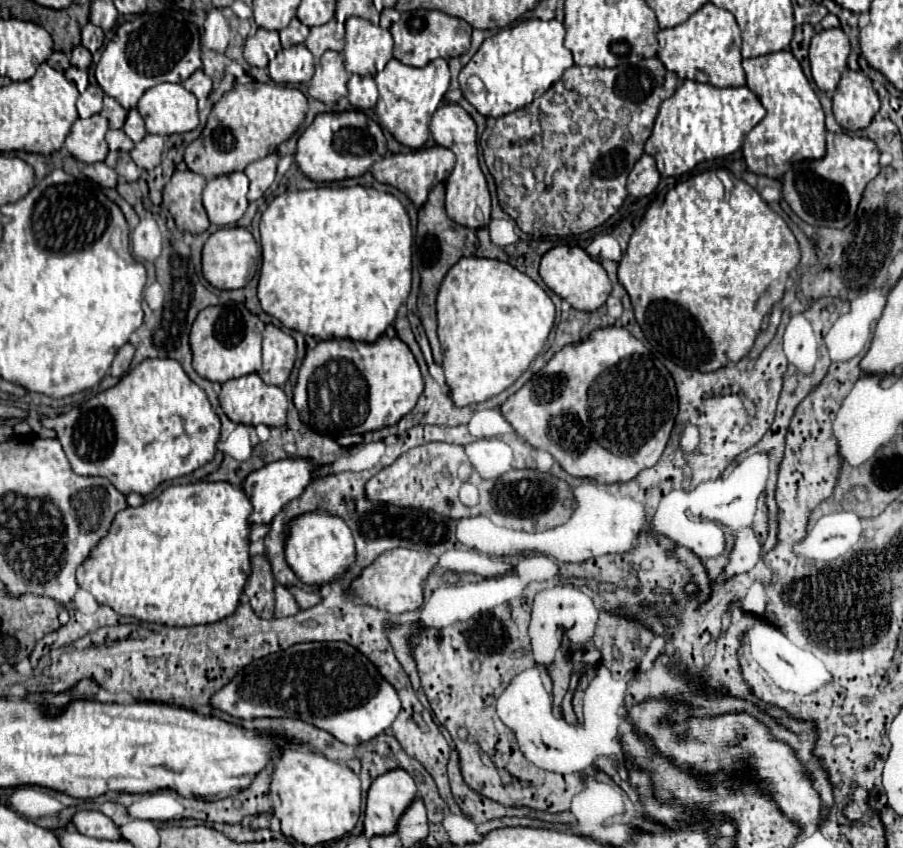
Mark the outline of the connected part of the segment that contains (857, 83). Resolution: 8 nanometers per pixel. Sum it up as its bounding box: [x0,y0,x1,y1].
[832,69,880,131]

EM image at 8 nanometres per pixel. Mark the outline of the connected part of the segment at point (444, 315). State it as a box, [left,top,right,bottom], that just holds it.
[438,257,554,407]

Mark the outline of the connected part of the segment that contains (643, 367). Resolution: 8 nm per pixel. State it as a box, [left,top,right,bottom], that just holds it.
[500,327,678,483]

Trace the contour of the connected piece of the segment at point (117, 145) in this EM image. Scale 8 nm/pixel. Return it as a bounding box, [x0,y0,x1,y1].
[106,131,134,151]

